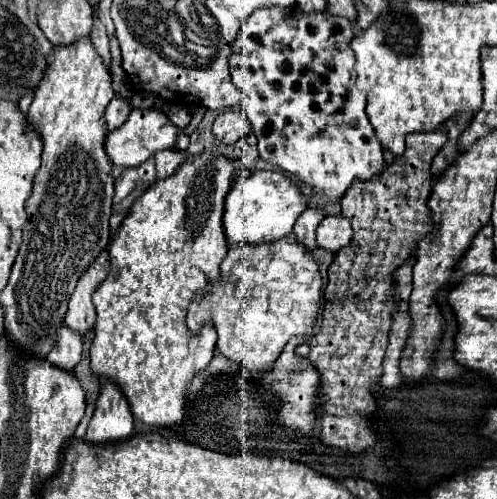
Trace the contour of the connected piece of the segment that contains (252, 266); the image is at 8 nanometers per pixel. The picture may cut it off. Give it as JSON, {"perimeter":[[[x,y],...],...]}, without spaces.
{"perimeter":[[[294,235],[266,243],[266,245],[238,245],[230,249],[226,259],[220,265],[220,281],[210,287],[210,291],[200,293],[190,305],[188,311],[188,329],[196,335],[204,323],[210,323],[218,333],[218,349],[226,359],[238,361],[250,373],[268,373],[274,367],[274,361],[282,353],[284,345],[292,337],[312,335],[316,313],[318,313],[318,299],[320,299],[322,279],[318,273],[318,263],[310,257],[310,251],[300,245]]]}

